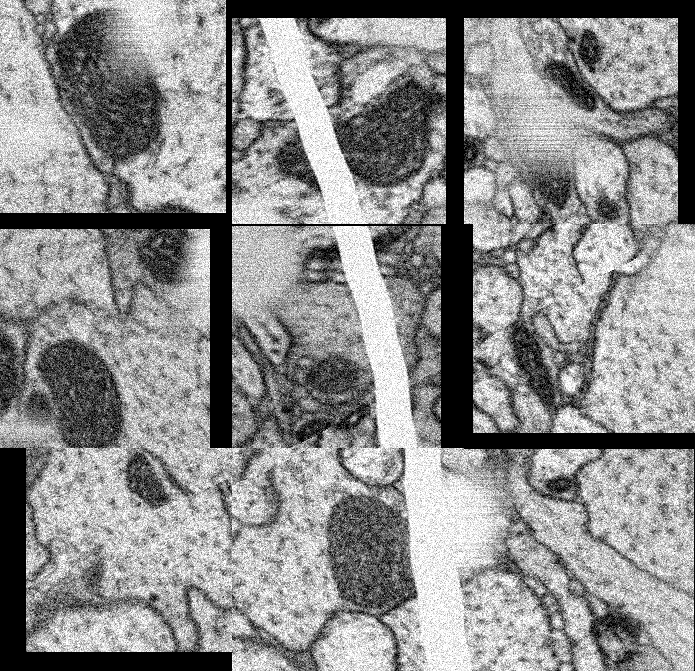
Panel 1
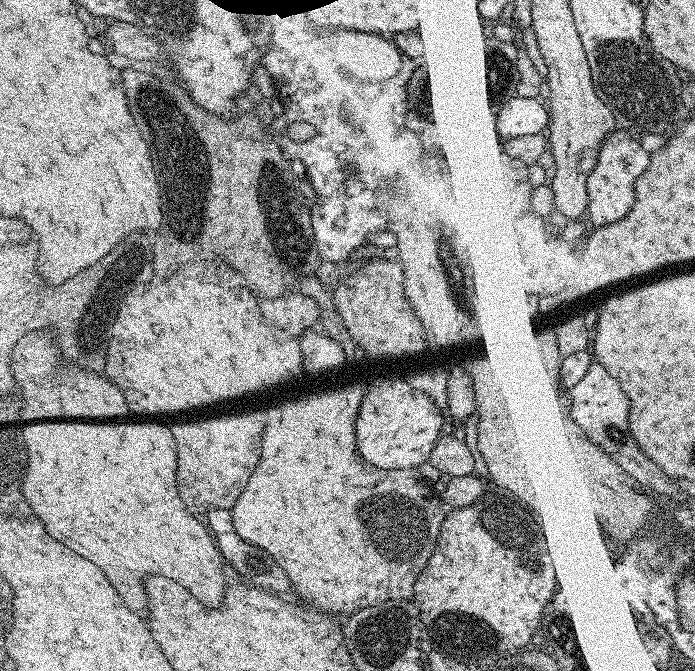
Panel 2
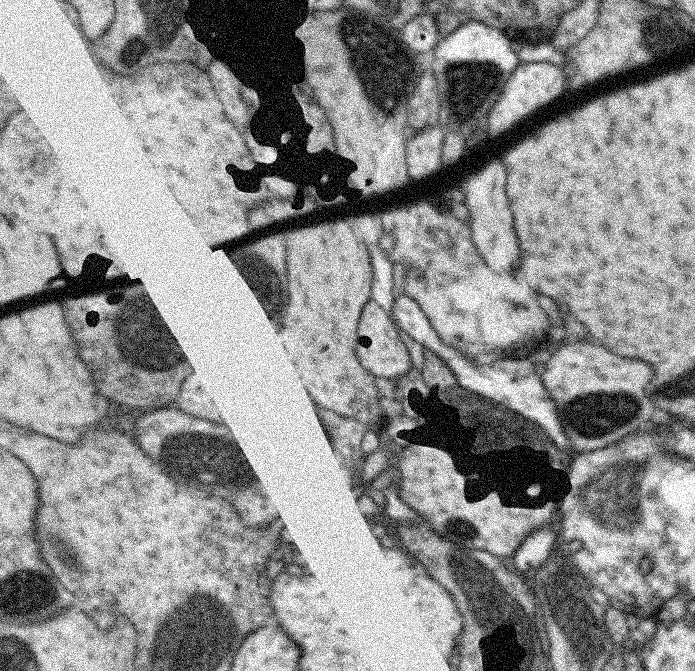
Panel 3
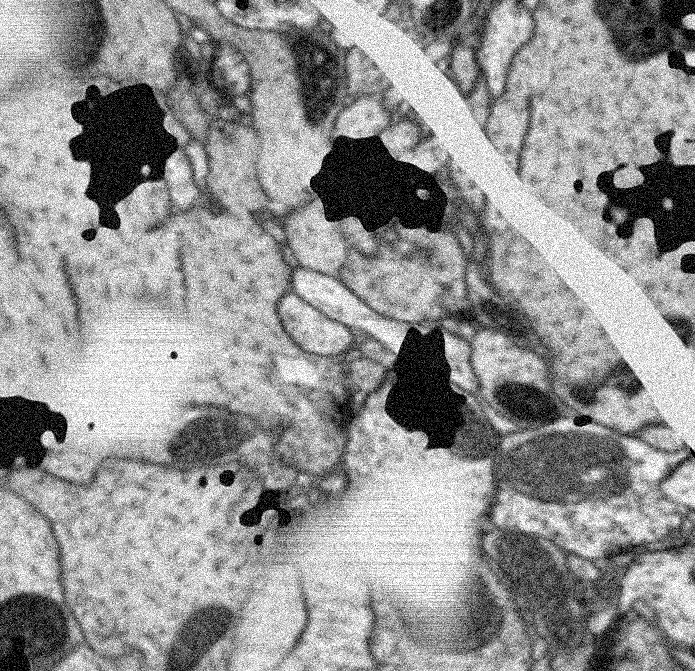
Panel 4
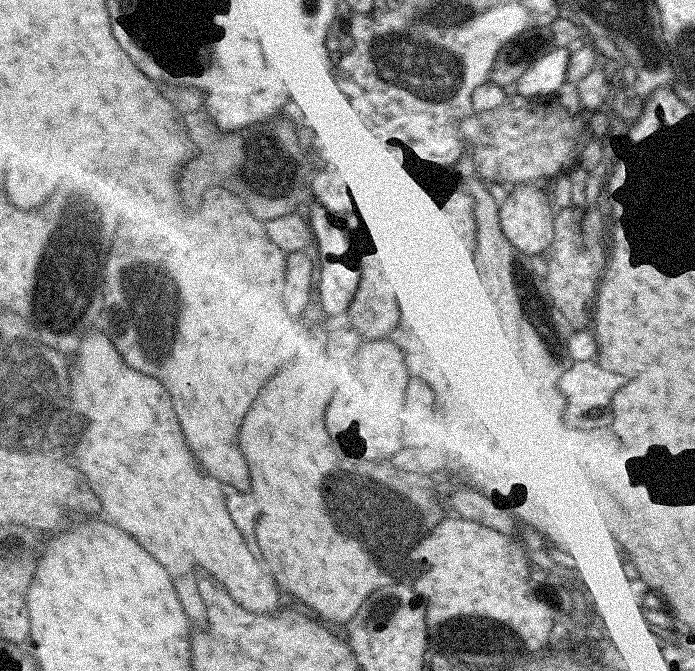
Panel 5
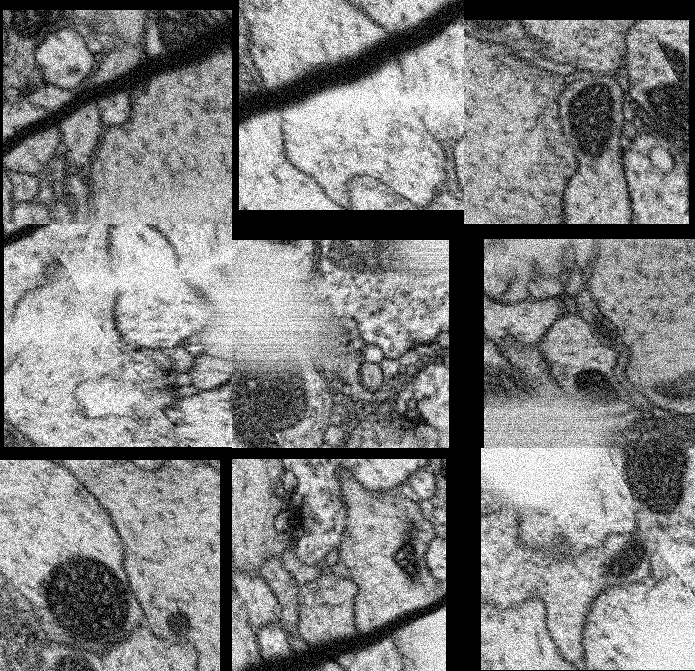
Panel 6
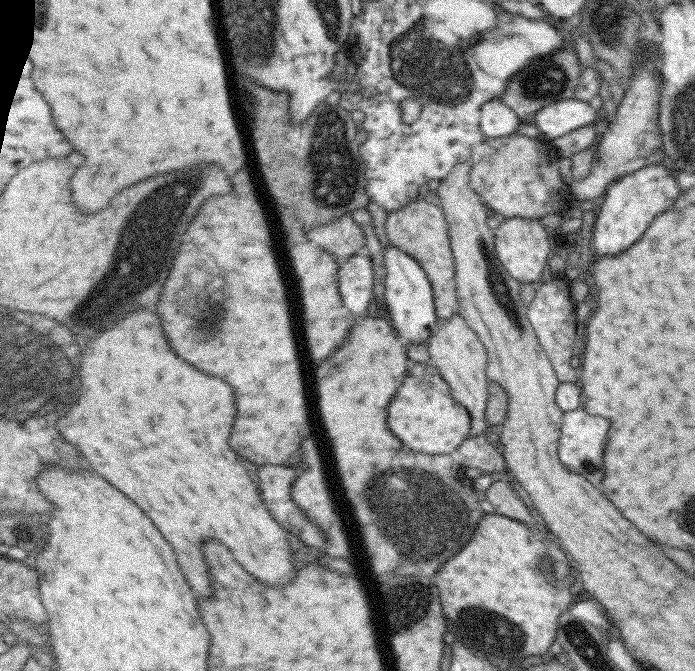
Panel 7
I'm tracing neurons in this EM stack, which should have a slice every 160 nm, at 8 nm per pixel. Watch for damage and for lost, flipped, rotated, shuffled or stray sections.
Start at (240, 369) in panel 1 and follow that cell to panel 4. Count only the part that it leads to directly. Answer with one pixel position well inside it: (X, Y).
(178, 171)

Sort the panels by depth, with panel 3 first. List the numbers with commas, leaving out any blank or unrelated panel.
3, 4, 6, 2, 7, 5, 1

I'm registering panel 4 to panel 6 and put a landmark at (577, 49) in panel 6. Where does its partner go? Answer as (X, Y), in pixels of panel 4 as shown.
(292, 462)

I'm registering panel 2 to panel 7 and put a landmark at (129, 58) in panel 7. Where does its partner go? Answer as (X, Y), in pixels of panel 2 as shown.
(48, 147)

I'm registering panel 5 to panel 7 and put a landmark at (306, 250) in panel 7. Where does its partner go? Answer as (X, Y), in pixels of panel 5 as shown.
(261, 226)

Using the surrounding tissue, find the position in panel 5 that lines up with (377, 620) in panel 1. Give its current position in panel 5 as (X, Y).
(419, 586)

